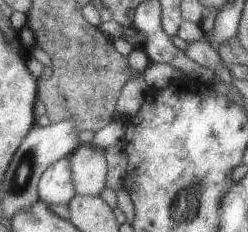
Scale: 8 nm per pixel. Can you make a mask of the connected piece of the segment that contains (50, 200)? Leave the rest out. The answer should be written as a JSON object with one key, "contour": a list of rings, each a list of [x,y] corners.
{"contour":[[[62,157],[45,168],[37,182],[38,199],[49,205],[68,204],[75,195],[68,158]]]}

